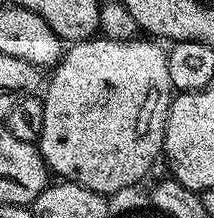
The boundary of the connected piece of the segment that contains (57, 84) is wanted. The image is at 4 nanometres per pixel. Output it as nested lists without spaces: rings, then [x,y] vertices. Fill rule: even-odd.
[[[94,37],[92,39],[79,39],[72,44],[73,47],[64,52],[61,62],[52,68],[50,77],[43,87],[43,133],[36,141],[37,147],[41,151],[41,156],[45,164],[49,166],[50,172],[58,180],[67,183],[78,183],[95,193],[106,197],[113,197],[116,191],[125,191],[128,187],[133,187],[149,170],[153,167],[153,158],[162,154],[165,145],[165,122],[169,116],[169,105],[175,98],[171,73],[167,73],[167,61],[169,52],[160,42],[149,37],[138,37],[136,39],[107,39],[104,37]]]

